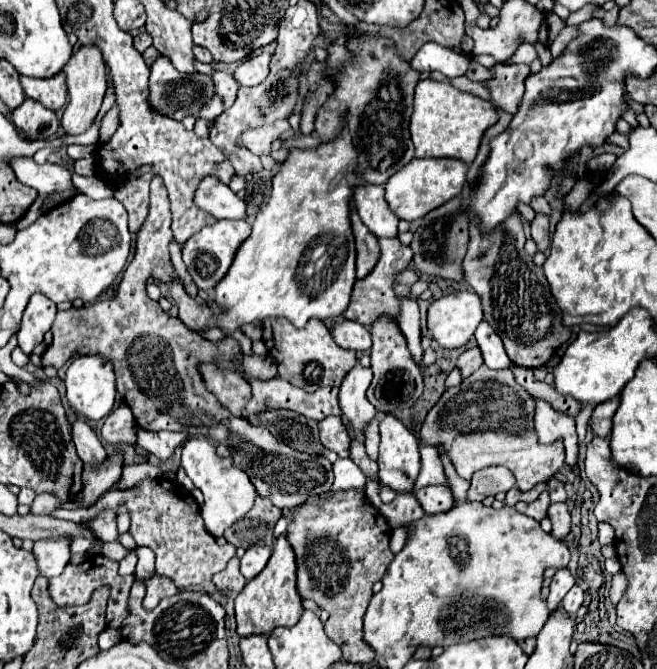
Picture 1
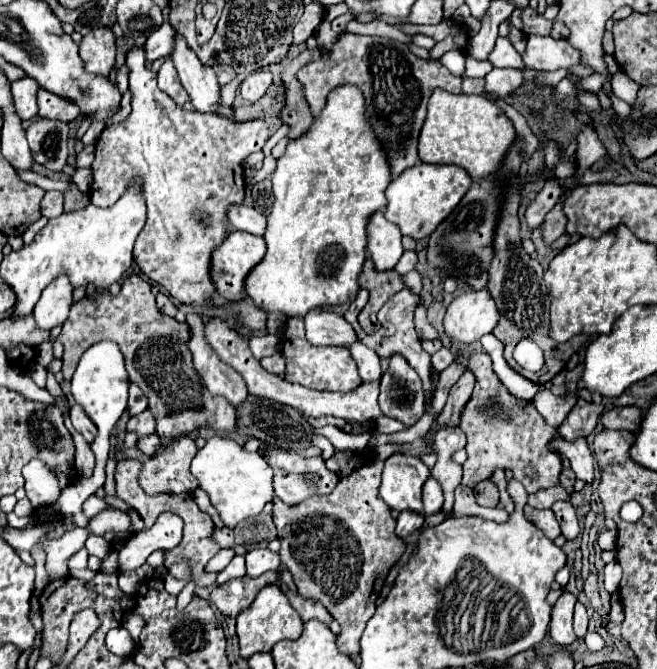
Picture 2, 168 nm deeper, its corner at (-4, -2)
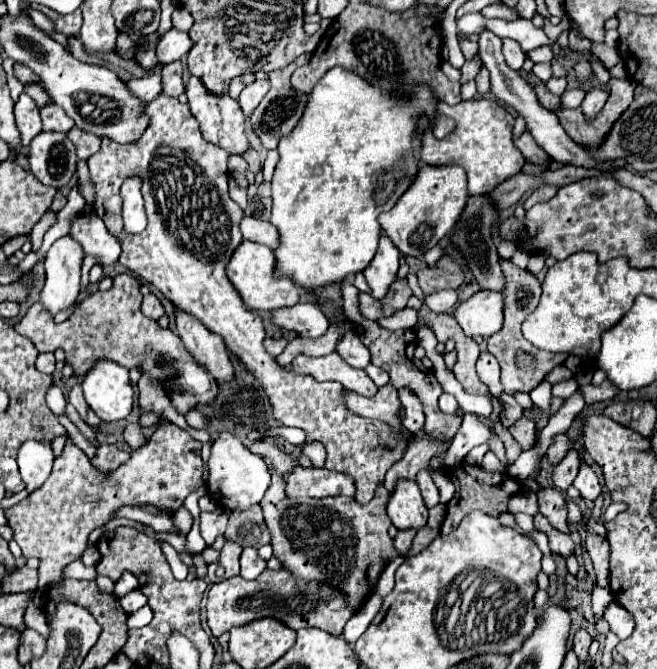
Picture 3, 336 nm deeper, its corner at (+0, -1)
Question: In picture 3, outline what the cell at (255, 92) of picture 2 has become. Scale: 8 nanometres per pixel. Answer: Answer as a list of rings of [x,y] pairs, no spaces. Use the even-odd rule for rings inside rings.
[[[254,80],[252,84],[248,84],[248,86],[242,90],[238,102],[240,102],[240,108],[244,110],[244,114],[250,116],[250,114],[254,112],[254,108],[256,108],[256,106],[260,104],[260,100],[266,96],[268,88],[270,88],[270,82],[268,82],[268,80]]]

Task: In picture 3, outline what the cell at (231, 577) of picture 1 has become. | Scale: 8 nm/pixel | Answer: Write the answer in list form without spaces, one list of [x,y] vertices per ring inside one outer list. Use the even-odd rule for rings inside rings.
[[[224,544],[224,548],[222,548],[222,554],[220,554],[220,562],[218,564],[214,564],[214,566],[210,566],[210,578],[214,580],[214,572],[216,572],[216,566],[222,566],[224,570],[226,570],[226,574],[224,574],[224,578],[230,578],[230,576],[236,576],[238,574],[238,558],[240,558],[240,552],[242,552],[242,548],[240,548],[240,544]]]

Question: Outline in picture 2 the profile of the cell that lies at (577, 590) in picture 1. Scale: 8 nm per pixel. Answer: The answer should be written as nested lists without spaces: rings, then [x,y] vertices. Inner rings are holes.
[[[576,603],[576,609],[574,609],[574,631],[578,639],[584,639],[588,631],[588,613],[582,603]]]

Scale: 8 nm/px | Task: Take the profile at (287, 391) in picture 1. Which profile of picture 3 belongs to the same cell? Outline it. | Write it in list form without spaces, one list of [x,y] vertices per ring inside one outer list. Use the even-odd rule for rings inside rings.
[[[386,384],[386,386],[378,388],[376,396],[372,396],[372,398],[360,396],[356,392],[346,392],[342,398],[350,412],[364,416],[364,418],[372,418],[372,420],[382,420],[382,422],[390,424],[390,428],[396,436],[402,434],[404,428],[398,418],[400,402],[398,402],[398,394],[396,394],[394,386]]]

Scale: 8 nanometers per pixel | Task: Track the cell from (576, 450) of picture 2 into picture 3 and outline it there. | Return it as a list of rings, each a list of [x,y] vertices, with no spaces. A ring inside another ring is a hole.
[[[586,462],[580,464],[580,472],[574,478],[572,486],[576,486],[580,490],[580,496],[586,500],[594,500],[600,494],[600,482],[598,482],[594,470]]]

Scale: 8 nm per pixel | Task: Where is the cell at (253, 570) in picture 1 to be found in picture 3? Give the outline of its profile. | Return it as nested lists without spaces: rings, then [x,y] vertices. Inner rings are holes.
[[[244,548],[240,556],[240,576],[246,580],[254,580],[266,568],[266,560],[258,556],[256,548]]]

